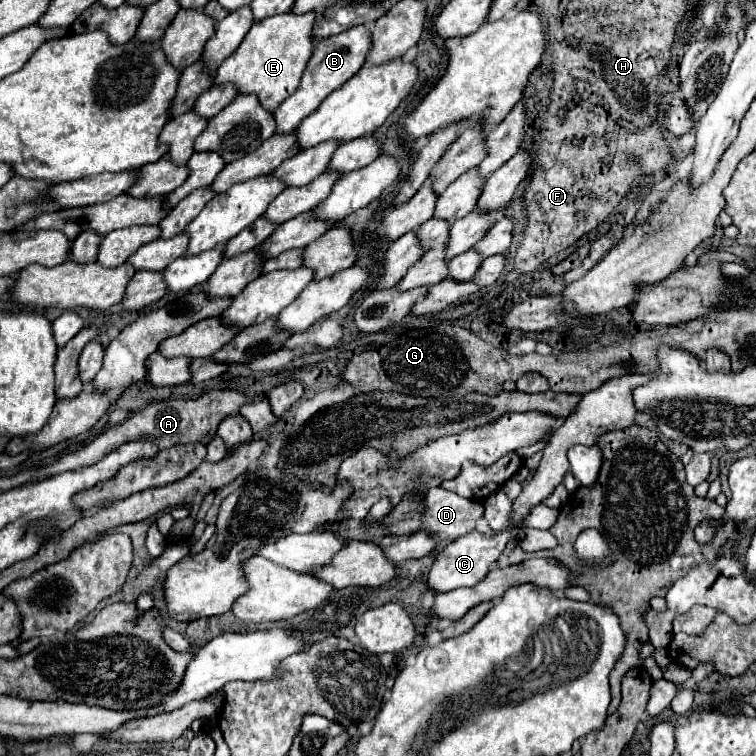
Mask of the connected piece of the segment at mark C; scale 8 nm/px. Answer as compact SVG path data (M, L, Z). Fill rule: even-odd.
M476 529L462 535L462 537L458 537L456 541L448 543L436 555L436 561L434 561L432 571L428 575L428 587L432 591L446 593L446 591L458 589L458 587L476 585L480 579L486 577L486 573L490 571L490 565L498 561L498 557L502 555L506 543L512 541L514 537L516 537L516 531L500 531L500 533L494 533L492 537L486 537L482 531L476 531Z

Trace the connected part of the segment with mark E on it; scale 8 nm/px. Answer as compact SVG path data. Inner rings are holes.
M282 13L256 21L246 33L240 47L218 67L214 75L214 85L234 83L240 95L256 95L264 109L274 111L286 95L296 91L300 83L302 71L314 49L312 25L314 13Z

